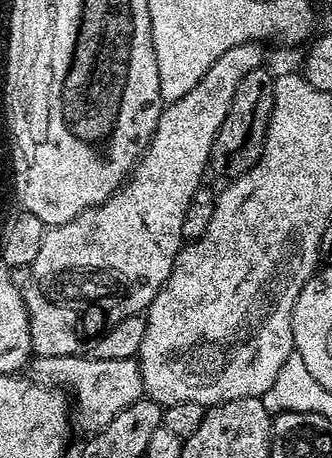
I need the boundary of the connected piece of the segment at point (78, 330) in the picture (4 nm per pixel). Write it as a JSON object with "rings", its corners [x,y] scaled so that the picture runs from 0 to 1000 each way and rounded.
{"rings":[[[768,90],[711,98],[711,107],[672,116],[639,140],[639,151],[590,177],[575,201],[554,203],[542,221],[491,231],[488,253],[440,332],[422,341],[416,358],[392,376],[392,389],[358,408],[355,419],[325,430],[325,439],[217,474],[217,483],[142,502],[133,526],[120,526],[120,552],[108,552],[108,570],[90,576],[84,622],[72,633],[105,777],[238,773],[244,758],[235,755],[247,747],[250,755],[286,731],[304,731],[373,701],[373,692],[431,686],[470,640],[482,640],[554,537],[545,513],[554,469],[578,430],[599,424],[608,380],[623,380],[651,290],[663,273],[675,273],[675,255],[687,255],[687,229],[699,229],[711,186],[723,186],[747,159],[792,144],[789,103],[786,92]]]}

